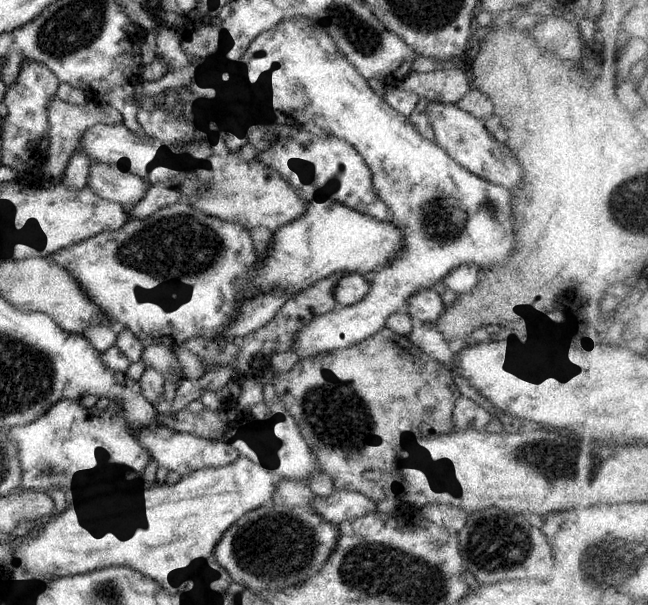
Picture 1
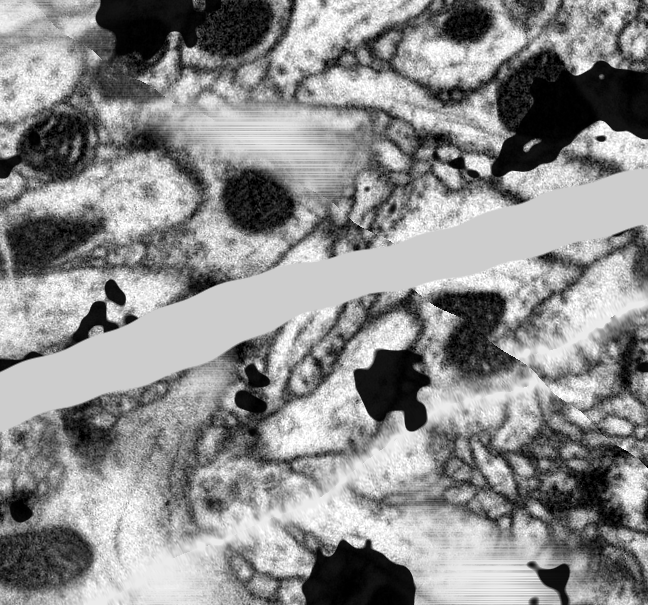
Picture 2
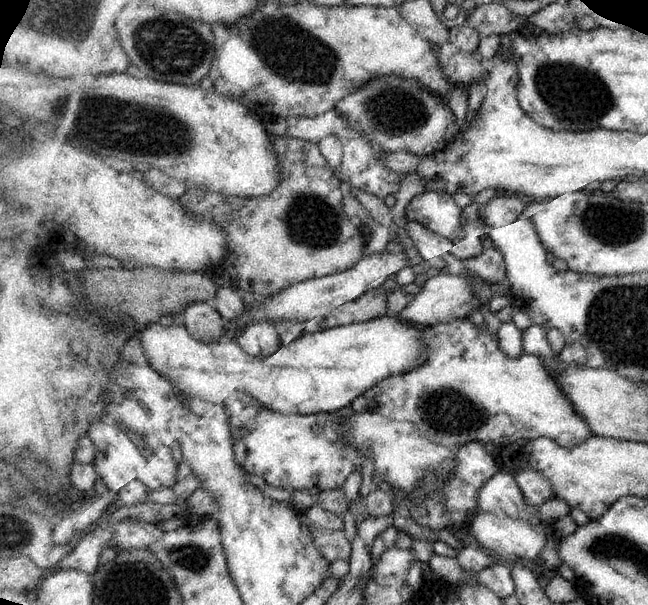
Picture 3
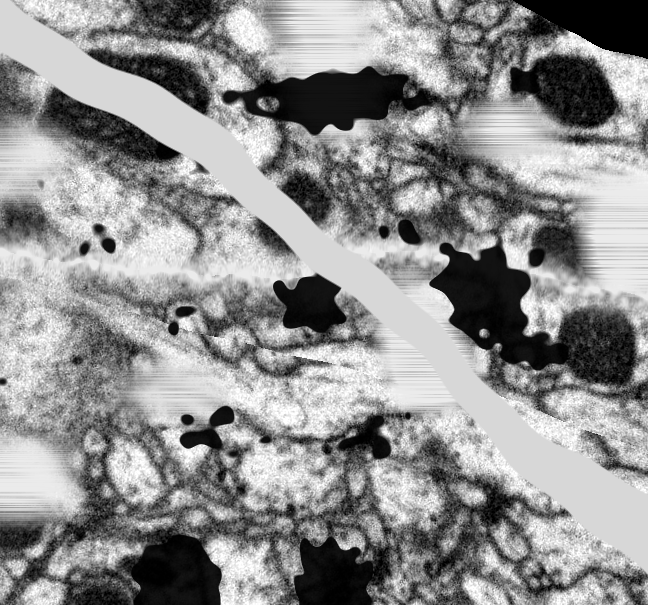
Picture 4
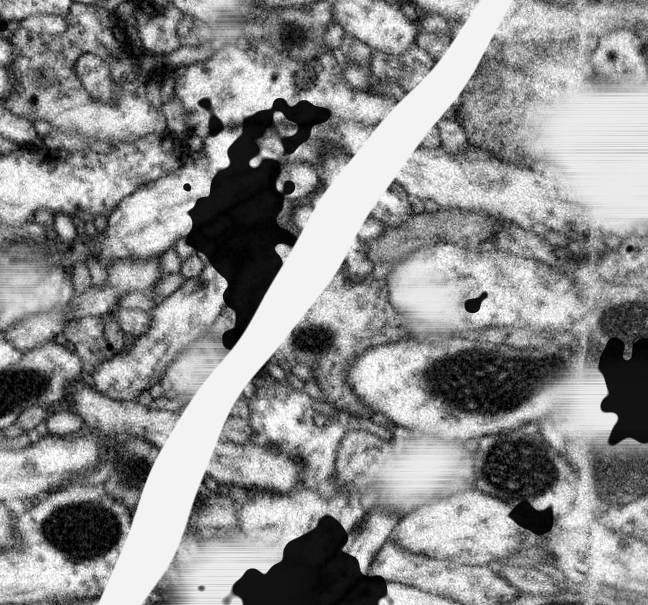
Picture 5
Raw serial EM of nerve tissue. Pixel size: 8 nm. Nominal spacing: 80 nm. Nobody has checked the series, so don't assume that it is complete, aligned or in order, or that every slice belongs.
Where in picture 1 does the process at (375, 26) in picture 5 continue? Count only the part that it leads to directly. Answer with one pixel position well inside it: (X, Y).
(462, 137)

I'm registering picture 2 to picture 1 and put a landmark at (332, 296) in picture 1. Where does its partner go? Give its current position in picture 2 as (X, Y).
(314, 362)

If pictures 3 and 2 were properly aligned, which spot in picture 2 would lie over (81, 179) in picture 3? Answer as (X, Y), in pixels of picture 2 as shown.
(51, 296)

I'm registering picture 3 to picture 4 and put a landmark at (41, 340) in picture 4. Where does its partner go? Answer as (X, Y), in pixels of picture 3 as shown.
(27, 352)

